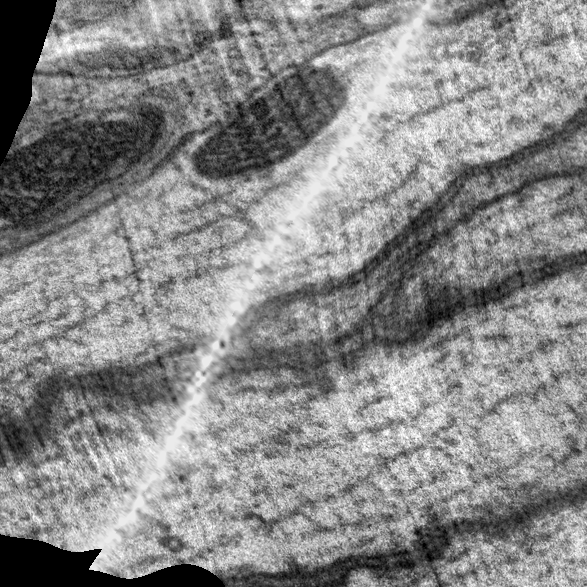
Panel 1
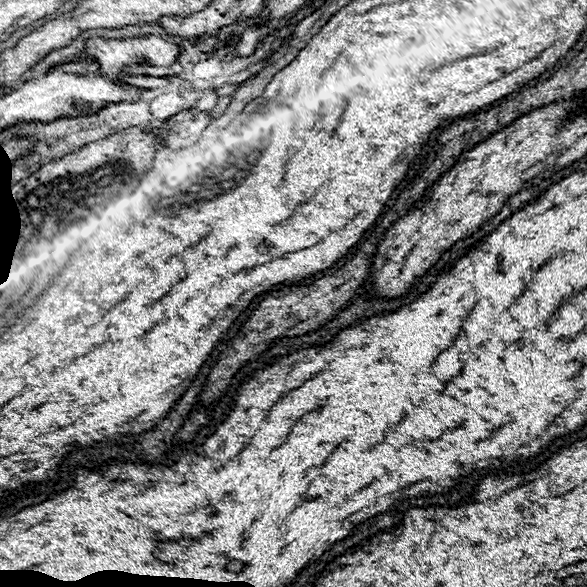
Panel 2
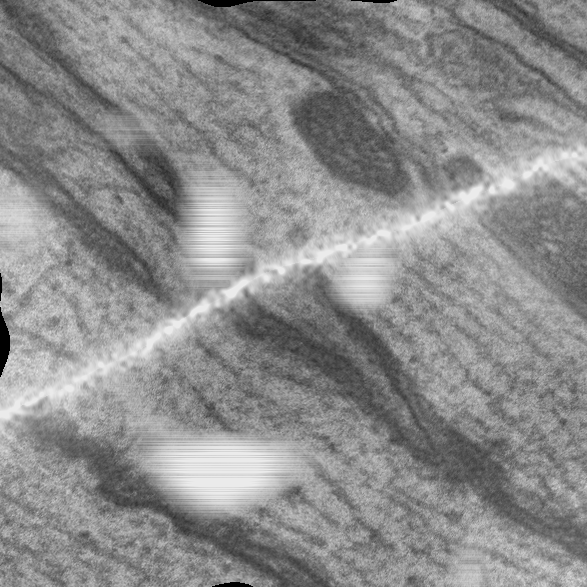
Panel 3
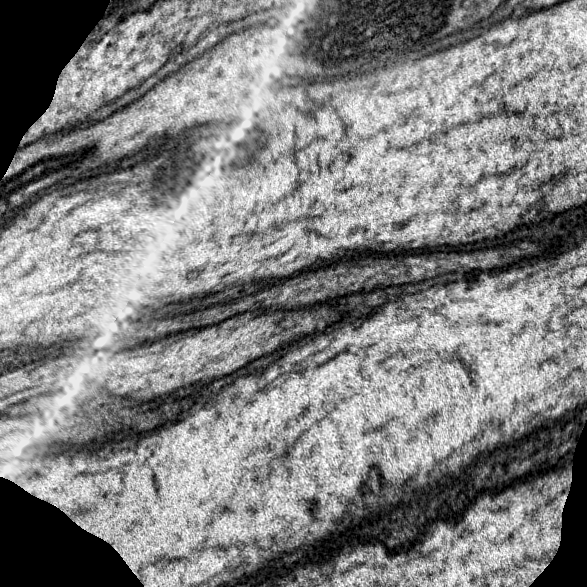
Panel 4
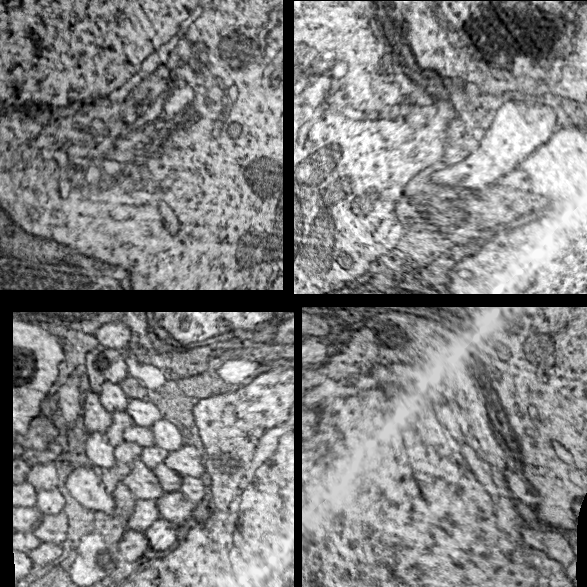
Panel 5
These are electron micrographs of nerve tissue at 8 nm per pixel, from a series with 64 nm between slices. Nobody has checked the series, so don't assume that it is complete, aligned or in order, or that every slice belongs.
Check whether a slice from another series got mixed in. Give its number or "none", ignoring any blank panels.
5

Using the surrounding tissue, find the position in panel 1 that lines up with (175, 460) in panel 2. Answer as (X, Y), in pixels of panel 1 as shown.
(158, 409)

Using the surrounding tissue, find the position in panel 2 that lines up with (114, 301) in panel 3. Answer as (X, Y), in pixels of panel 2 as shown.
(454, 314)

